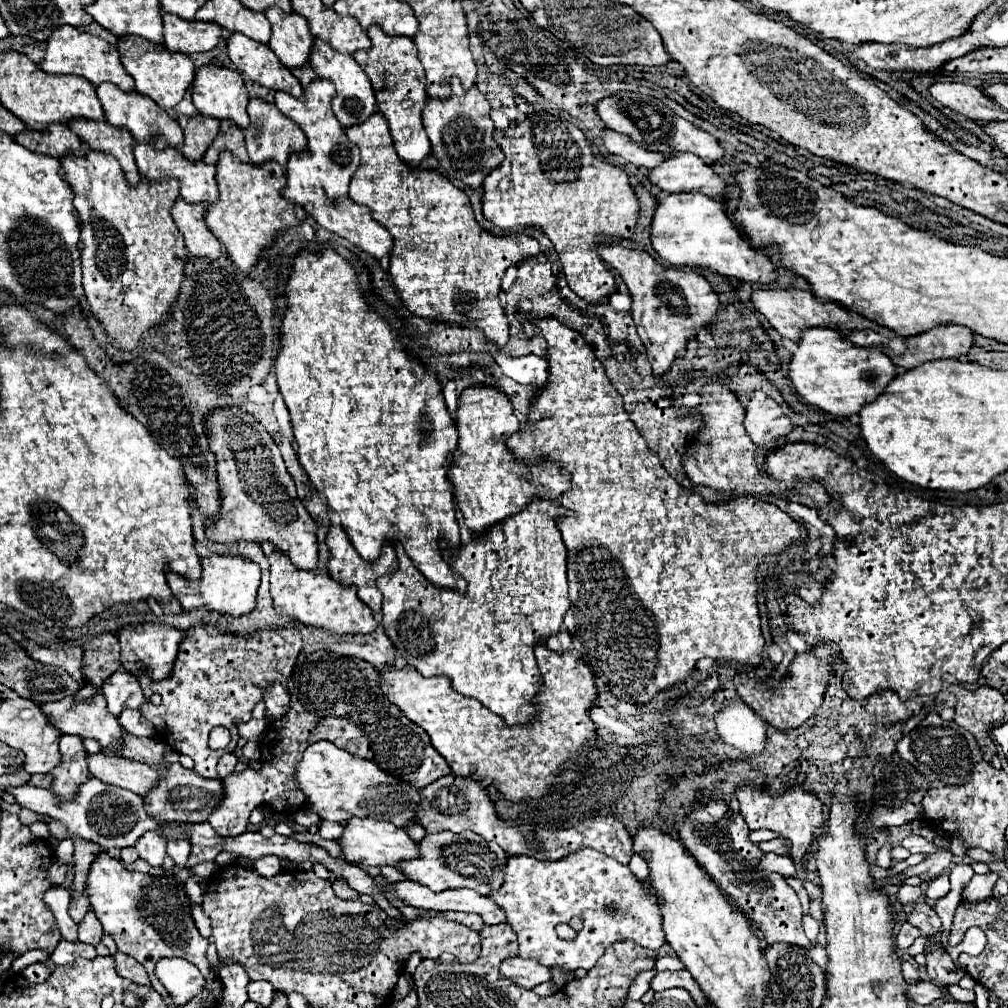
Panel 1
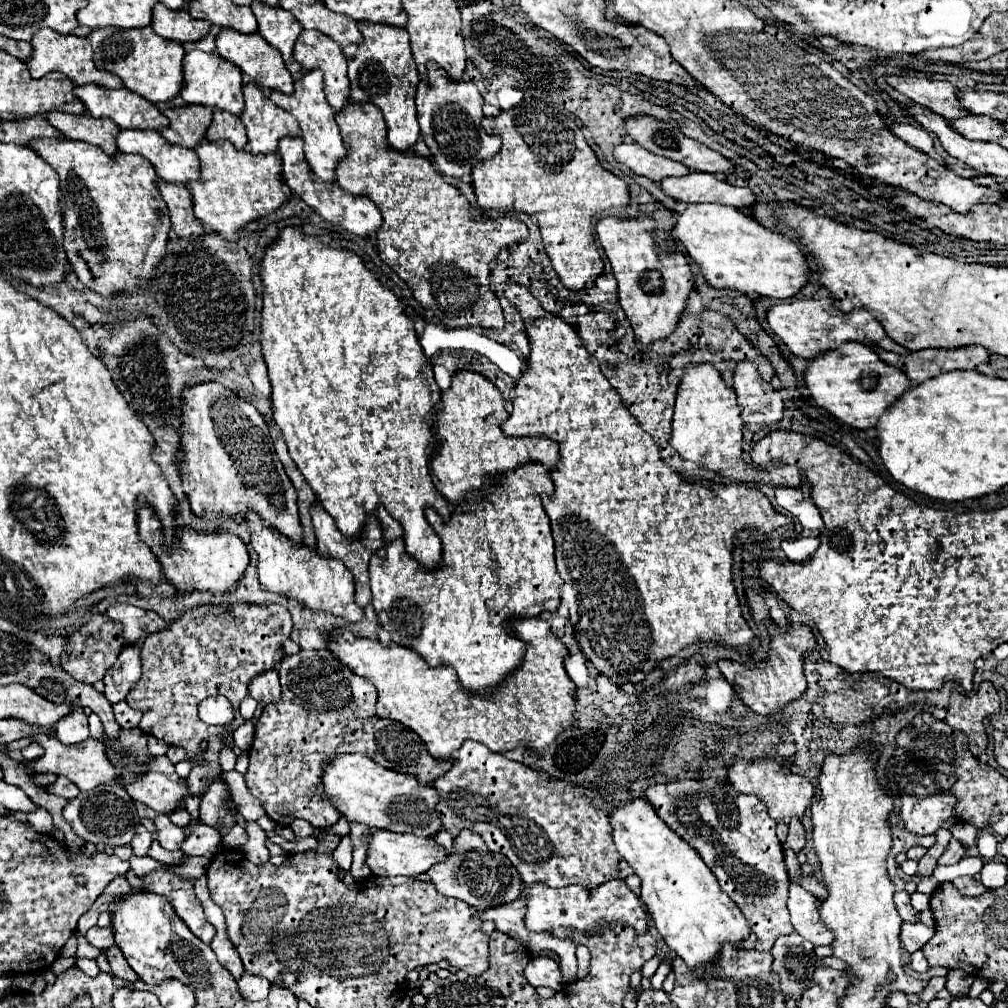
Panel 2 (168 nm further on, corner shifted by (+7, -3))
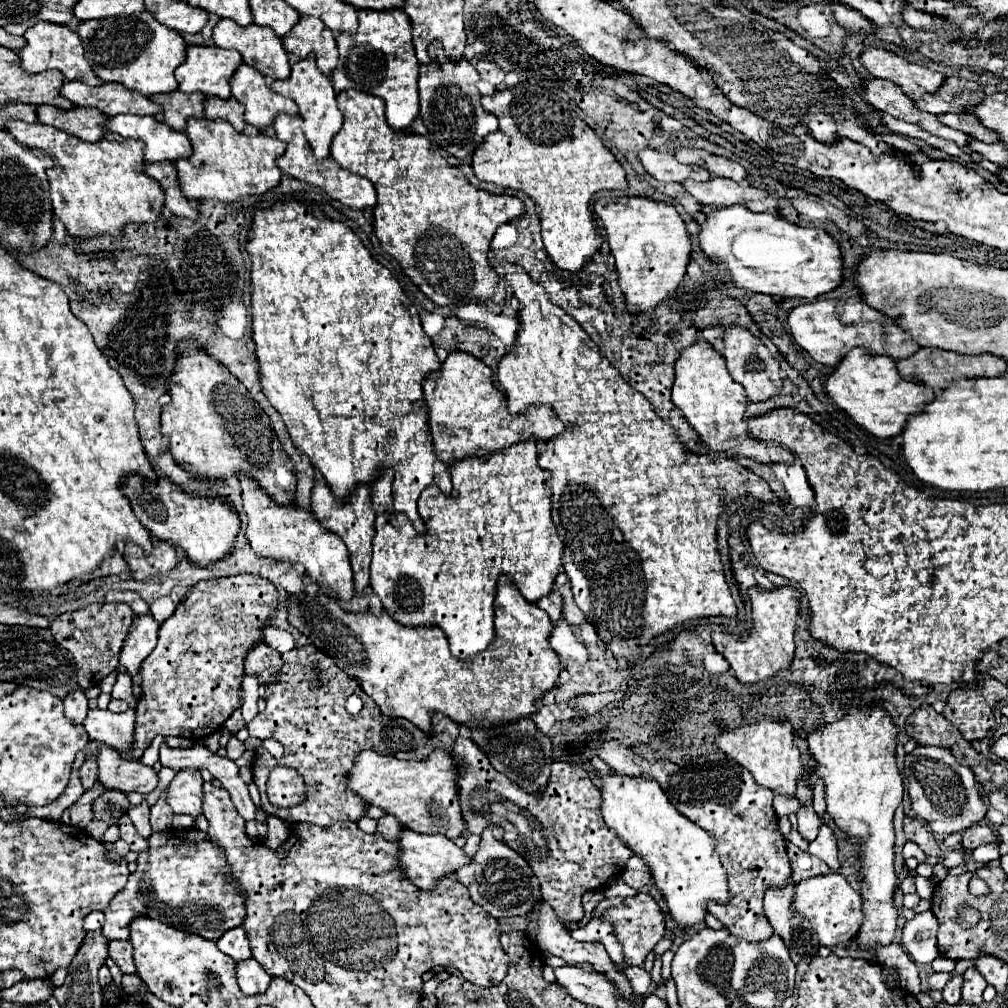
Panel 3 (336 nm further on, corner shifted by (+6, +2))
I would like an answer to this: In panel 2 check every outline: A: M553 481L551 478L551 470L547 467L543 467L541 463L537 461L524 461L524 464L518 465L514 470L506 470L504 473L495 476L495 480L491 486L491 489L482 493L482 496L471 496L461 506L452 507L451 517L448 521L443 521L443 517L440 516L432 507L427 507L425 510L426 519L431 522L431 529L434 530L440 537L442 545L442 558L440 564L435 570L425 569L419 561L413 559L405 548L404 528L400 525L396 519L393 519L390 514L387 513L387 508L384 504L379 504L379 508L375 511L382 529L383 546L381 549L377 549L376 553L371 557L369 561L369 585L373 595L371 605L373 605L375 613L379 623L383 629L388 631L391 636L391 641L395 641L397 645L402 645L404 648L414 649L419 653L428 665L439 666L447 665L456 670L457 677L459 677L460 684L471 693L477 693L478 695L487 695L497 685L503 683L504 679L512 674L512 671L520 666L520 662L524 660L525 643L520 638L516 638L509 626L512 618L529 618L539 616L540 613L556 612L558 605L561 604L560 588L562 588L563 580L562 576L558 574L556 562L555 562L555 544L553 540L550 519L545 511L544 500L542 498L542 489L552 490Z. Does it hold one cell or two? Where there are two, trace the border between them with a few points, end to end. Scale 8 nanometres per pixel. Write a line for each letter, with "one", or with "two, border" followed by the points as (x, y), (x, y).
A: one

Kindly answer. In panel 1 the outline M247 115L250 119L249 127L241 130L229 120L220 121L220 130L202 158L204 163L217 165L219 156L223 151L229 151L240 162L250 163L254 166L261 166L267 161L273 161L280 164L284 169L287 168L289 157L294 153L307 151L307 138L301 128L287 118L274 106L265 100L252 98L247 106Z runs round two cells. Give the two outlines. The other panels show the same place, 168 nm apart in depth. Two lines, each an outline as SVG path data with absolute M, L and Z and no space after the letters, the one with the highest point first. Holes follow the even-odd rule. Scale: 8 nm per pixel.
M252 98L247 106L247 115L249 116L250 124L244 130L244 144L246 145L251 165L261 166L267 161L273 161L286 169L291 154L307 151L307 138L305 138L304 132L295 122L283 115L274 106L274 103L269 104L265 100Z
M229 120L220 121L220 130L202 158L204 163L217 165L219 156L223 151L229 151L240 162L250 163L250 158L246 150L244 130L236 126Z

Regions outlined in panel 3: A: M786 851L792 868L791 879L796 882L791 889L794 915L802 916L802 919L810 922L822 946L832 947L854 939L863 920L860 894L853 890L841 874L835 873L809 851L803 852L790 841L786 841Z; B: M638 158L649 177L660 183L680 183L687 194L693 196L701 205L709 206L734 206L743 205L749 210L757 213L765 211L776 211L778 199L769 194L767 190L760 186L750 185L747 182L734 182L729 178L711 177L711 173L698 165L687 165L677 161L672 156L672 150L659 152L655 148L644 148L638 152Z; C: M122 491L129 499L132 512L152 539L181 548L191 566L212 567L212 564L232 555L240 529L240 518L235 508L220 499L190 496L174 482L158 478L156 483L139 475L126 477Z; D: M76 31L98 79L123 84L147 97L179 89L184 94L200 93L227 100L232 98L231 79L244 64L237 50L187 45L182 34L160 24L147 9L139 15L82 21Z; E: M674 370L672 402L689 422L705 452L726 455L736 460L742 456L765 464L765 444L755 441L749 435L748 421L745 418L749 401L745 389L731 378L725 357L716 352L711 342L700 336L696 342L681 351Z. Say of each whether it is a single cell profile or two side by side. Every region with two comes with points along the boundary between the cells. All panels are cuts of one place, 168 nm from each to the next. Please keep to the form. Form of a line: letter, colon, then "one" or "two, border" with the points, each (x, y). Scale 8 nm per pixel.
A: two, border (834, 871), (808, 877), (796, 883)
B: two, border (711, 177), (705, 180), (687, 178), (680, 183)
C: one
D: two, border (187, 45), (185, 59), (173, 72), (178, 88)
E: one

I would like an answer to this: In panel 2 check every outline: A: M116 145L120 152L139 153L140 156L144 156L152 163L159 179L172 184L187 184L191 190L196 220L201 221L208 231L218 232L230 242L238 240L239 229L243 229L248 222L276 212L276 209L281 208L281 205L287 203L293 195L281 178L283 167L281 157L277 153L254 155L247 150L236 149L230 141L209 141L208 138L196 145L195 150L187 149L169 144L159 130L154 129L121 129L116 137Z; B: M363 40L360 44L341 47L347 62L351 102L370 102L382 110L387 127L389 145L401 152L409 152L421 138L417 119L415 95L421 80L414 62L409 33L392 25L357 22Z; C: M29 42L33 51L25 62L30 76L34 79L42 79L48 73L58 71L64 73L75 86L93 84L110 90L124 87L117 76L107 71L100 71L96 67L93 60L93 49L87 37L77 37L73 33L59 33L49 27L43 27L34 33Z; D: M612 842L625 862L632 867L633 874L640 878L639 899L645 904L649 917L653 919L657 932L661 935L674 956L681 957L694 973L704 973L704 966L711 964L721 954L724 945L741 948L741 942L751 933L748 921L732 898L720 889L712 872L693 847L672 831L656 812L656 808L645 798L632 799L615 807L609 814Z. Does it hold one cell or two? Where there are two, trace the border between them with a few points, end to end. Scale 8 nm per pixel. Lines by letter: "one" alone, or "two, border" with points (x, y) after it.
A: two, border (195, 150), (194, 152), (199, 160), (199, 178), (191, 180), (187, 184)
B: one
C: one
D: one

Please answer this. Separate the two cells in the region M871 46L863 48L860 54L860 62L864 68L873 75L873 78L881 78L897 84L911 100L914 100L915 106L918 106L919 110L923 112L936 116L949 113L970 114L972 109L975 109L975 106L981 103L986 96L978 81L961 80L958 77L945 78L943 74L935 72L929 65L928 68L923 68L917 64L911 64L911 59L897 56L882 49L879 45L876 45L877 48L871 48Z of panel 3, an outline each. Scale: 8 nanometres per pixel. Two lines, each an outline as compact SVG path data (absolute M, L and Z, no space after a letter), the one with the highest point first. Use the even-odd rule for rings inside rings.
M876 45L877 48L871 46L863 48L860 54L861 64L873 78L897 84L911 100L920 101L925 95L936 94L945 82L945 76L935 72L929 65L928 68L923 68L911 64L911 59L897 56L879 45Z
M950 77L946 78L941 88L939 88L936 94L929 94L923 96L920 101L914 101L915 106L919 107L919 110L936 116L941 116L943 114L970 114L972 109L975 109L979 103L982 102L985 92L981 88L978 81L968 81L966 79L961 80L961 78Z

